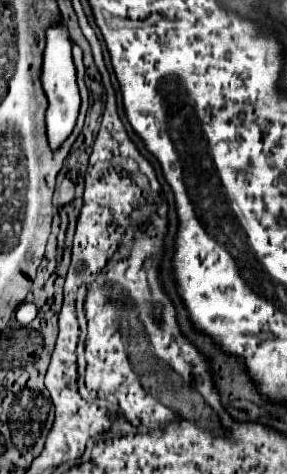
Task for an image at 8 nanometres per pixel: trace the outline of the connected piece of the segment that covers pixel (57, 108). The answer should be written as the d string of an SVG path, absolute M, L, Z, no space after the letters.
M64 22L53 26L52 29L48 29L48 41L46 41L44 63L42 63L42 87L44 87L44 93L48 97L46 129L48 129L48 141L50 141L52 149L62 145L62 141L66 139L66 133L72 133L81 104L71 49L72 39Z

